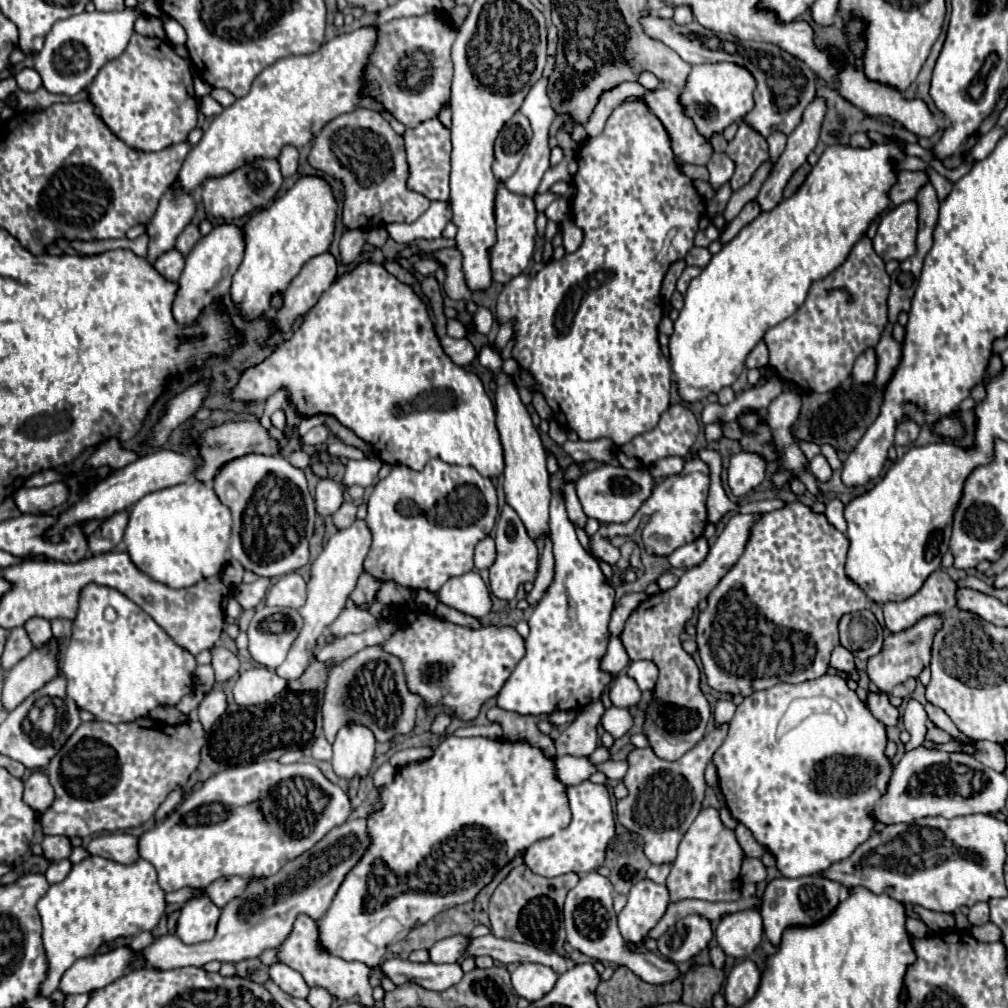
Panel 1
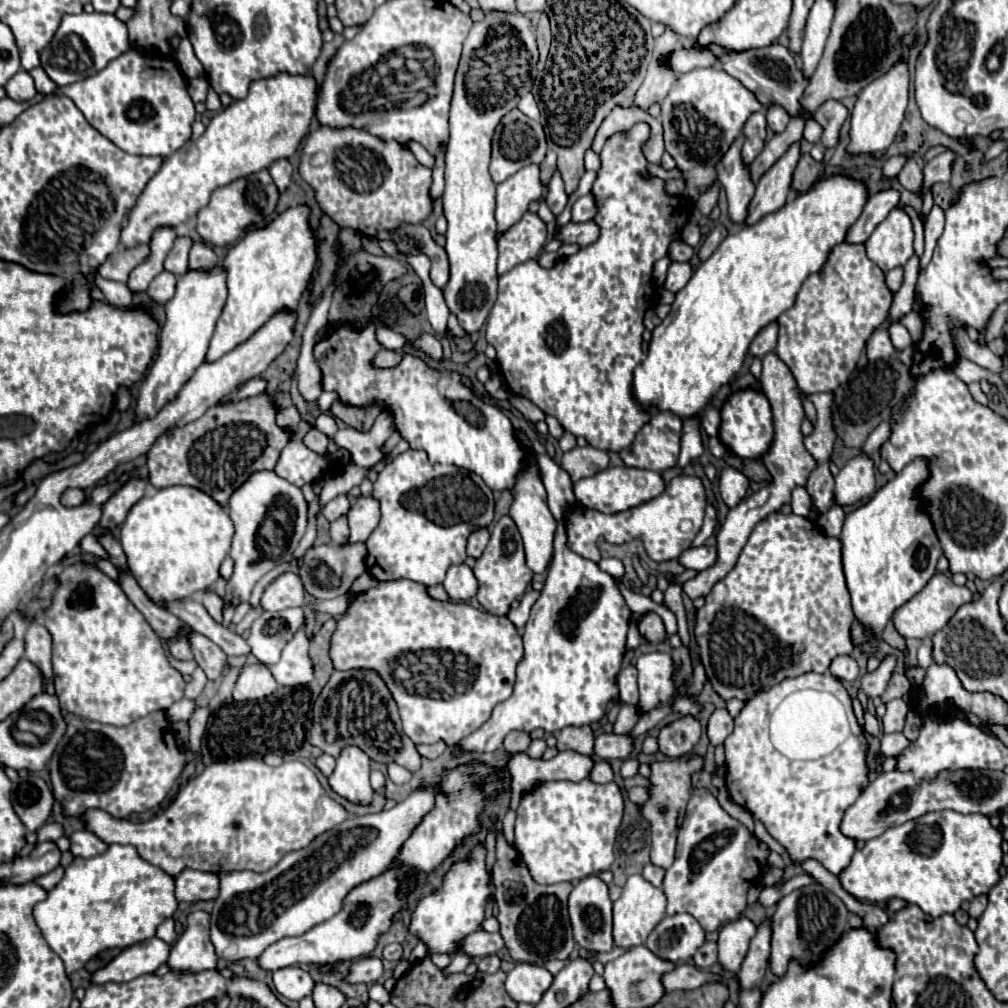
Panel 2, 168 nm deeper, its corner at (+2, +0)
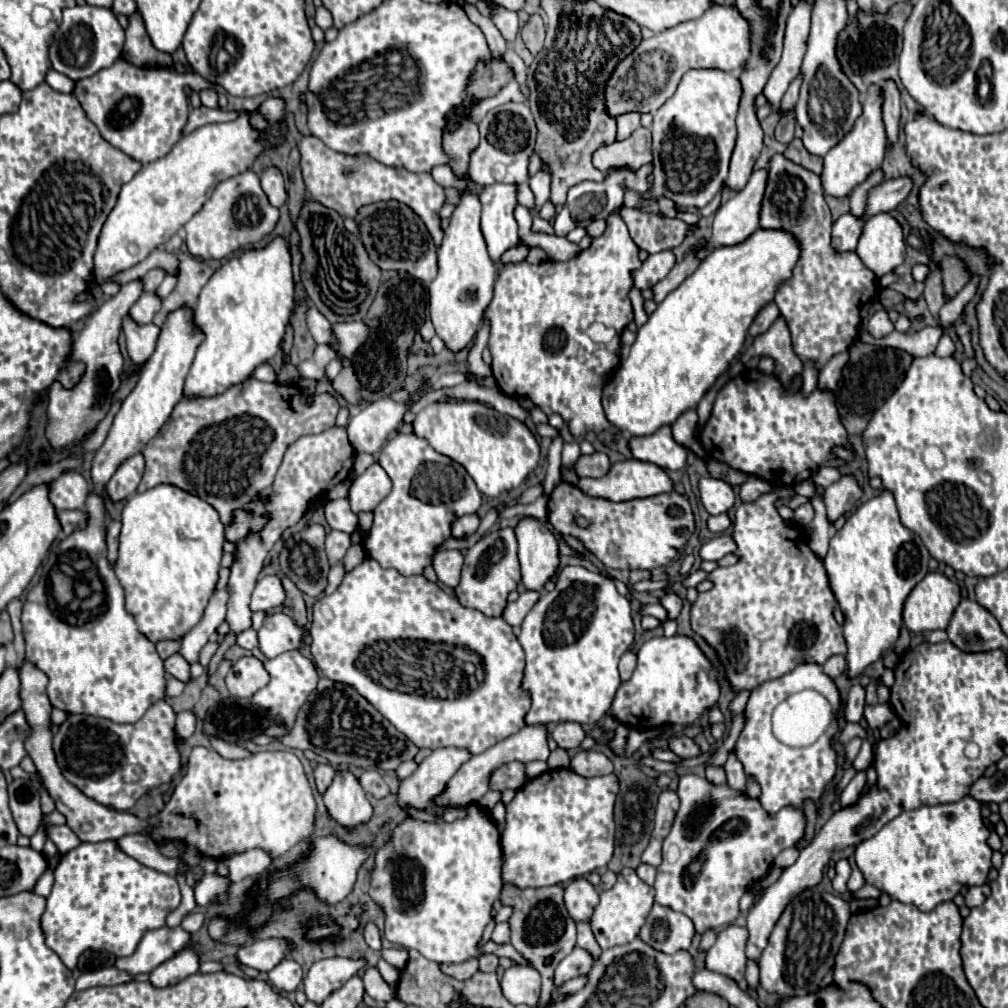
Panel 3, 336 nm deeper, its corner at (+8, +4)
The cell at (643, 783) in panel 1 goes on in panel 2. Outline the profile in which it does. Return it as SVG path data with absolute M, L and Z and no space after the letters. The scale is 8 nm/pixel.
M700 754L650 764L650 778L648 778L650 780L650 786L648 786L650 798L640 806L640 810L642 810L642 816L650 822L650 830L652 830L650 860L652 860L652 864L656 864L660 868L670 868L674 862L674 846L676 846L676 836L678 836L678 824L682 822L686 802L690 798L692 774L698 772L702 766L704 766L704 758Z

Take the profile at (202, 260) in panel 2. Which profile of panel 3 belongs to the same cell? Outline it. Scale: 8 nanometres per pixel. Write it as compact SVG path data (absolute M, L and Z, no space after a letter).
M166 276L166 280L156 288L154 294L156 294L158 298L166 298L166 296L176 288L176 282L178 282L176 278L178 278L178 276Z

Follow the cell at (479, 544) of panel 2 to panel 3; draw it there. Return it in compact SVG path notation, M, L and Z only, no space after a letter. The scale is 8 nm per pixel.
M468 514L468 516L460 516L452 522L452 536L454 538L464 538L464 536L470 536L478 530L478 524L480 524L480 518L476 514Z

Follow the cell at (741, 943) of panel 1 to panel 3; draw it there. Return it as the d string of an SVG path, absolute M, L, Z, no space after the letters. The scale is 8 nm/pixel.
M736 924L724 928L718 934L716 944L706 952L706 968L718 974L724 974L732 980L742 980L744 978L744 968L746 968L746 938L748 930L740 928Z

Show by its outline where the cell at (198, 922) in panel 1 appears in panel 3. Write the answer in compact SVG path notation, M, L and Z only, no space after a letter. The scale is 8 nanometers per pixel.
M192 948L178 952L174 958L160 964L156 970L150 972L150 984L156 988L166 988L178 984L180 980L188 978L198 970L198 956Z

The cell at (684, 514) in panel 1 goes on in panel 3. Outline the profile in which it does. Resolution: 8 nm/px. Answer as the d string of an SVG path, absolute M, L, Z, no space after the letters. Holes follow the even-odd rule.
M560 482L552 490L548 498L548 520L560 534L580 540L582 546L590 550L606 568L616 570L654 570L658 566L666 566L694 532L690 502L678 492L650 496L642 500L612 502L606 498L590 498L578 486L568 482ZM576 516L588 518L590 526L576 526Z

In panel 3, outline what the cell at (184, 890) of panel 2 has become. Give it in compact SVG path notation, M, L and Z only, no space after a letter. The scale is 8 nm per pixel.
M128 834L128 836L122 836L116 840L116 846L132 856L134 860L142 862L144 866L150 866L158 872L164 872L164 874L170 874L174 876L176 870L180 870L180 858L178 860L170 860L170 858L164 858L158 850L158 844L146 836L146 834Z

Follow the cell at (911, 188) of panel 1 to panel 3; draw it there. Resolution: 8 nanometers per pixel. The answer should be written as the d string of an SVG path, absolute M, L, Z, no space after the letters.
M852 214L840 216L832 226L832 248L836 252L854 252L862 234L862 226L864 220L854 218Z

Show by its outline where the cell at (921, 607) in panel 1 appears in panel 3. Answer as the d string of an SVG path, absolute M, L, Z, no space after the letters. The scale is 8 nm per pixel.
M930 572L904 604L904 626L912 632L944 630L960 604L960 588L944 574Z

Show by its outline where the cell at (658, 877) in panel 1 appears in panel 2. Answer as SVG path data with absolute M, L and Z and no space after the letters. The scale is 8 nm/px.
M648 864L648 866L644 868L644 872L642 872L642 876L644 876L650 884L654 884L654 886L662 886L664 874L666 874L666 870L660 868L660 866L654 866L654 864Z

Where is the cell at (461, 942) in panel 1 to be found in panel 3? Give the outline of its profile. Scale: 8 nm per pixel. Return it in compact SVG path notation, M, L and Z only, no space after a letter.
M498 922L496 928L494 928L494 934L492 934L492 940L494 942L510 942L510 926L508 922Z

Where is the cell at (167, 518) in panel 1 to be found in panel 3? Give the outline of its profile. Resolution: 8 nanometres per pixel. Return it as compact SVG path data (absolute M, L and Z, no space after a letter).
M160 484L142 494L134 494L122 512L122 532L120 532L120 552L114 564L116 576L126 592L126 610L134 616L138 630L150 640L176 640L188 634L204 614L208 598L216 590L218 570L222 560L224 544L224 524L218 512L198 496L192 496L176 486Z

